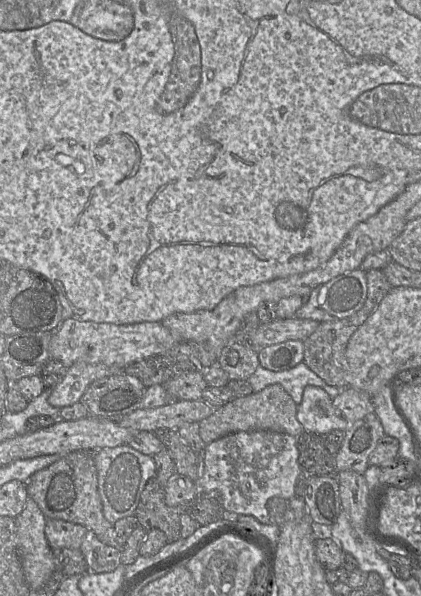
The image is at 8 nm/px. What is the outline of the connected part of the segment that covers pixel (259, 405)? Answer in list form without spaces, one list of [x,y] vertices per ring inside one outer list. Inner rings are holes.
[[[272,384],[260,392],[235,398],[199,422],[199,434],[206,445],[229,434],[254,430],[273,431],[293,437],[304,432],[297,419],[297,405],[281,385]]]

